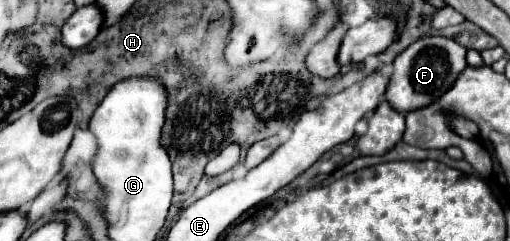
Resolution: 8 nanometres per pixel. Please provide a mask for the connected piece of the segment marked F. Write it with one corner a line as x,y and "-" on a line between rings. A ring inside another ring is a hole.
421,37
411,43
403,53
393,61
393,75
385,93
385,99
401,113
425,107
439,99
465,69
465,53
459,43
449,37

